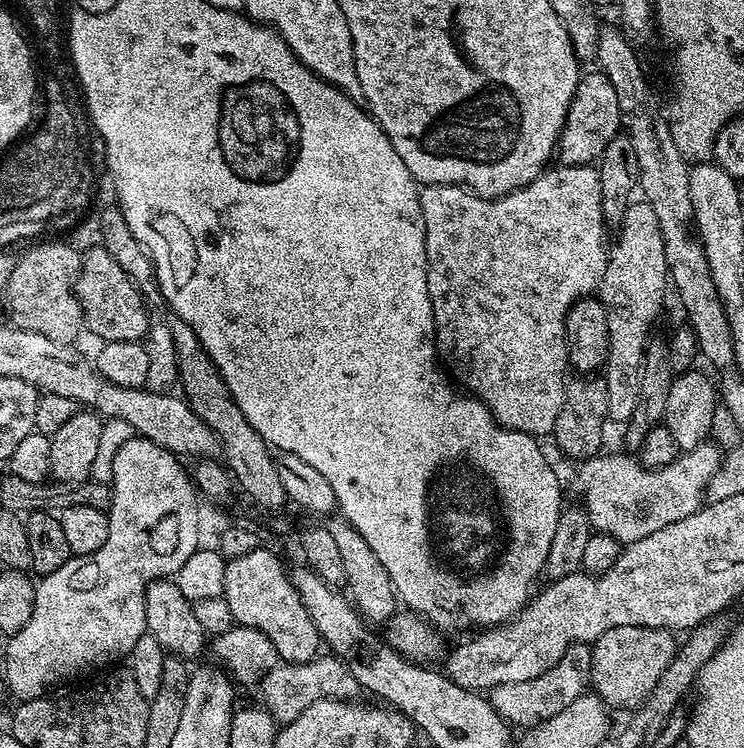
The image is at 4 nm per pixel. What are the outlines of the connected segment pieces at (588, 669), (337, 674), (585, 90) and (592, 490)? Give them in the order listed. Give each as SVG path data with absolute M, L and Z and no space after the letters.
M573 644L565 651L564 655L556 661L556 665L550 670L546 670L538 678L527 680L526 682L514 682L513 684L499 684L496 688L491 689L487 693L487 698L494 706L494 710L502 717L509 725L515 726L517 724L520 730L527 730L533 728L535 724L541 724L543 720L554 718L554 714L558 714L562 707L562 699L560 695L563 692L572 692L568 694L580 694L585 687L590 684L590 677L592 674L592 649L587 644Z
M320 654L316 659L320 661L320 664L317 664L315 660L308 660L305 664L280 662L277 665L280 672L276 672L274 669L268 672L272 676L272 680L266 679L265 676L259 680L259 703L265 708L272 704L267 710L281 725L289 724L294 718L298 718L298 714L302 714L302 710L306 710L306 706L314 706L314 702L319 700L352 702L359 697L356 695L361 695L360 684L343 660L331 654Z
M599 70L585 71L574 90L564 129L560 132L558 160L561 165L592 164L599 160L607 143L621 131L618 93L610 86L610 78Z
M705 442L694 450L677 455L674 462L665 468L646 468L639 459L628 456L604 456L597 454L581 463L580 488L584 491L582 507L588 513L589 525L596 532L605 532L608 536L627 546L638 542L638 538L646 538L646 534L654 534L654 530L662 530L662 526L670 526L670 522L682 522L682 518L690 518L702 507L702 493L708 480L720 467L722 448L713 442Z

